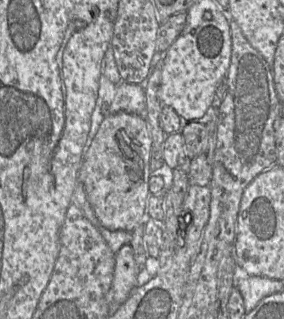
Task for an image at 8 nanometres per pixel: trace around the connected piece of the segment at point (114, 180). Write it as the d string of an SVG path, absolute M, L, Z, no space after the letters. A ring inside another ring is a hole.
M126 112L107 114L84 155L79 181L99 222L111 231L132 232L147 217L148 181L153 146L144 118Z

